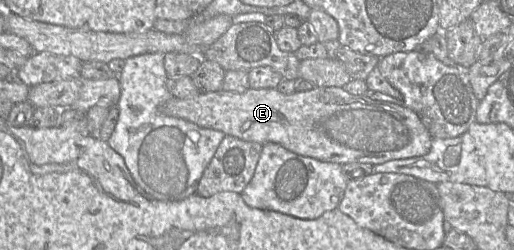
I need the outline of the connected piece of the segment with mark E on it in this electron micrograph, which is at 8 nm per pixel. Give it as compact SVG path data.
M336 58L301 61L298 79L313 83L315 88L303 92L295 91L292 94L283 94L277 88L249 88L243 93L220 90L200 93L188 99L173 97L161 106L161 112L244 141L257 142L261 145L269 142L277 143L299 155L340 165L354 162L377 165L391 160L422 156L430 150L433 137L416 112L404 104L374 100L366 95L353 95L347 92L343 87L351 77L344 65Z

